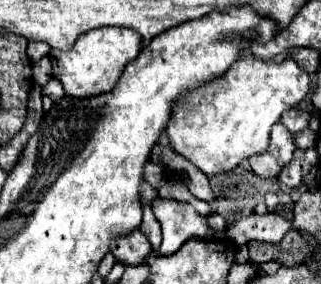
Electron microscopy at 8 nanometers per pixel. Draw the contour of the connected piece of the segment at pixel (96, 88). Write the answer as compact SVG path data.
M111 26L83 34L77 40L77 44L67 52L51 50L49 60L53 64L53 76L63 84L67 96L91 98L113 90L115 82L119 80L119 74L123 72L127 62L137 58L139 50L141 50L141 38L139 34L135 34L135 30Z

